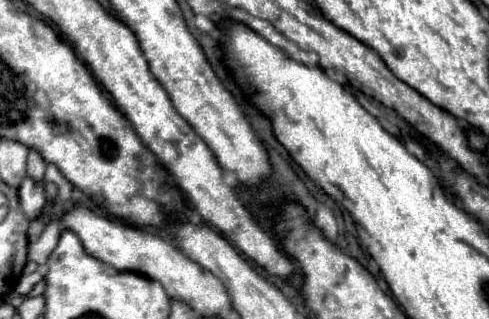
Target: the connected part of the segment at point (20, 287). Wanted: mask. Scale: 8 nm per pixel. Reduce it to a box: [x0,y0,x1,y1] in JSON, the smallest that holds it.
[16,271,42,295]

